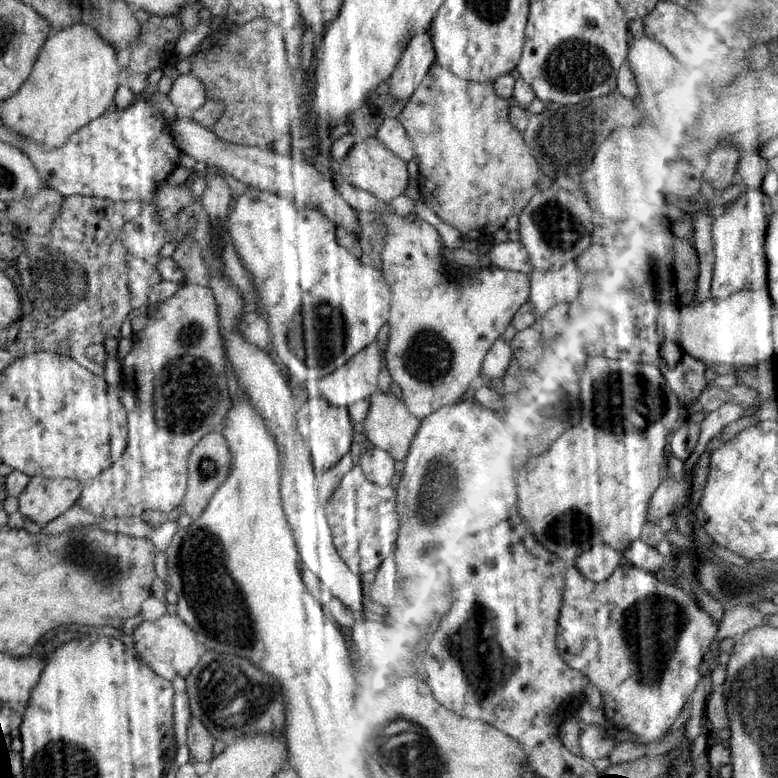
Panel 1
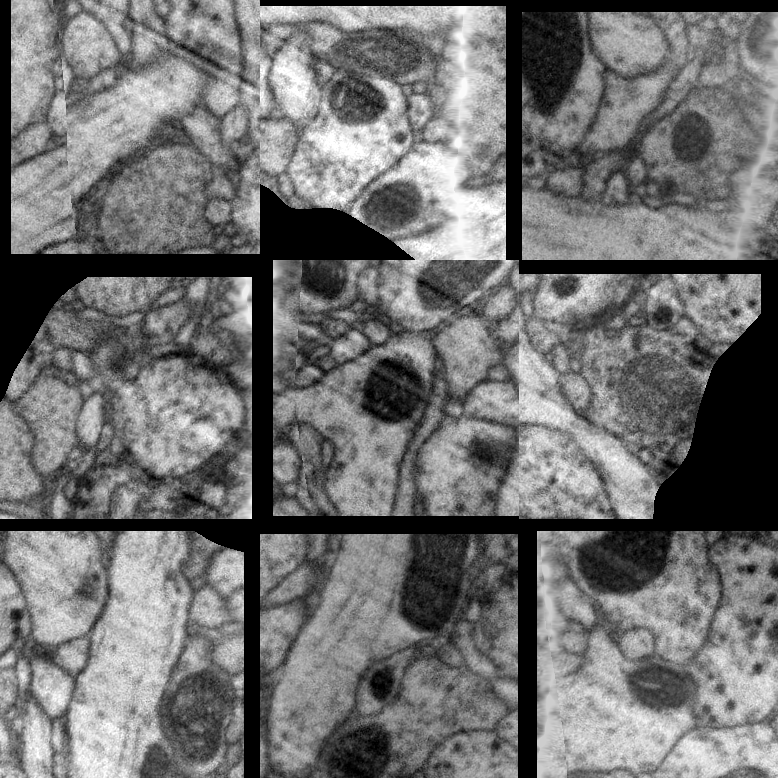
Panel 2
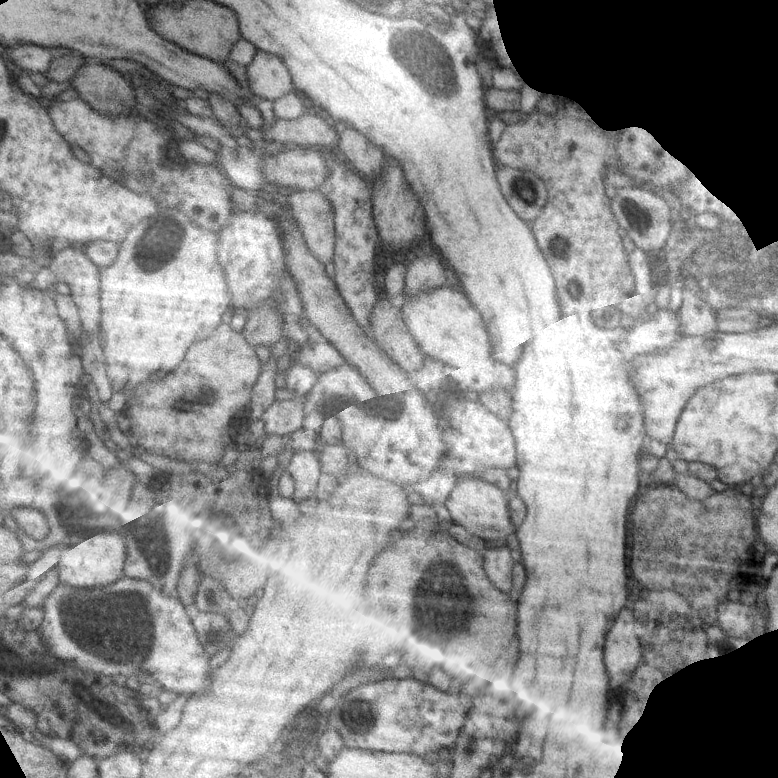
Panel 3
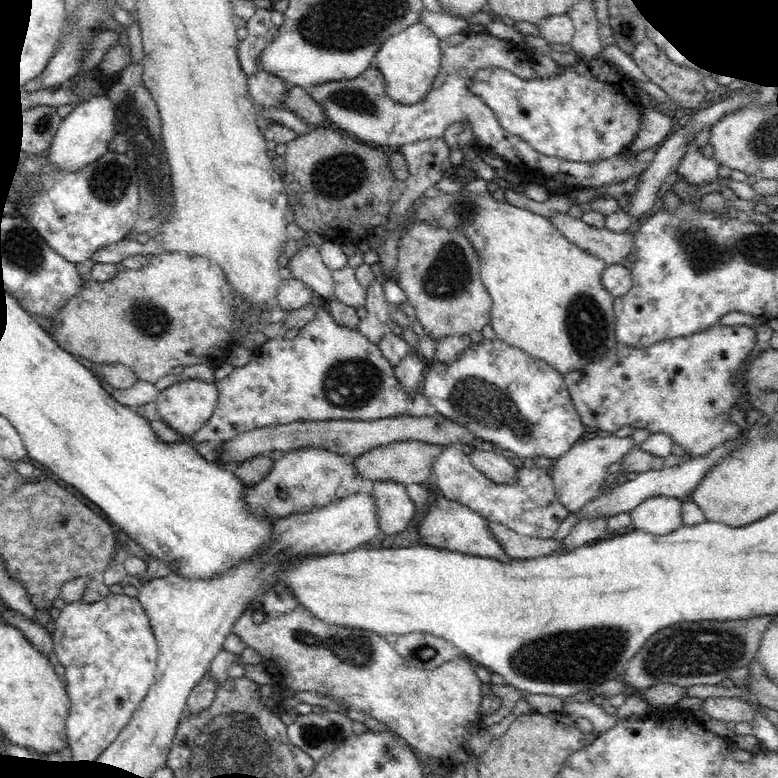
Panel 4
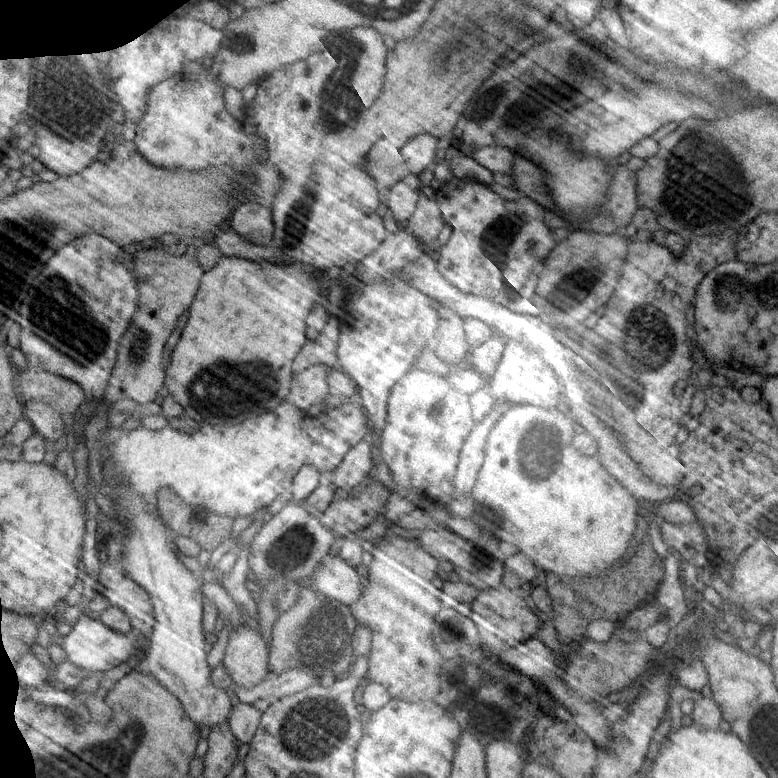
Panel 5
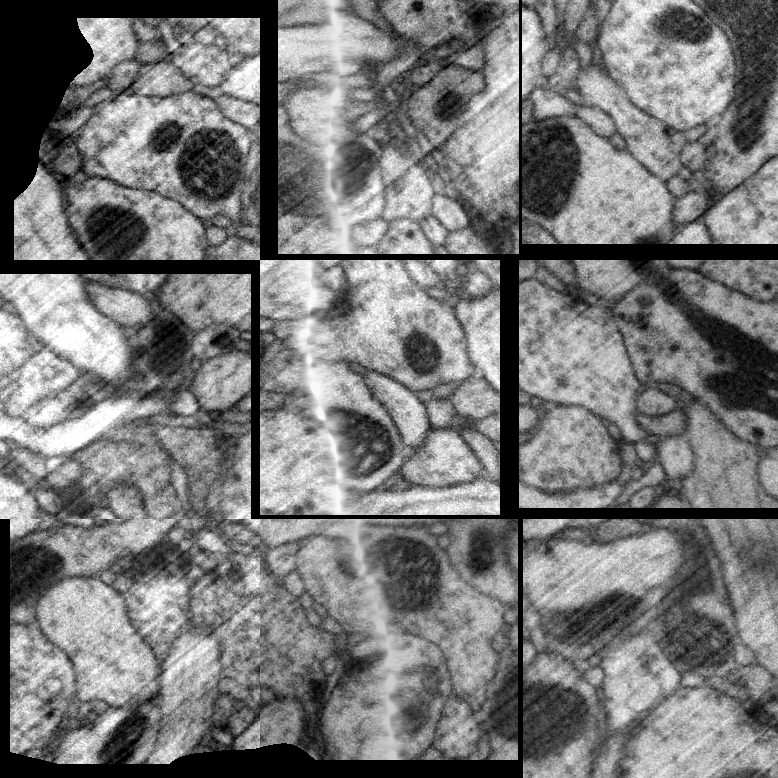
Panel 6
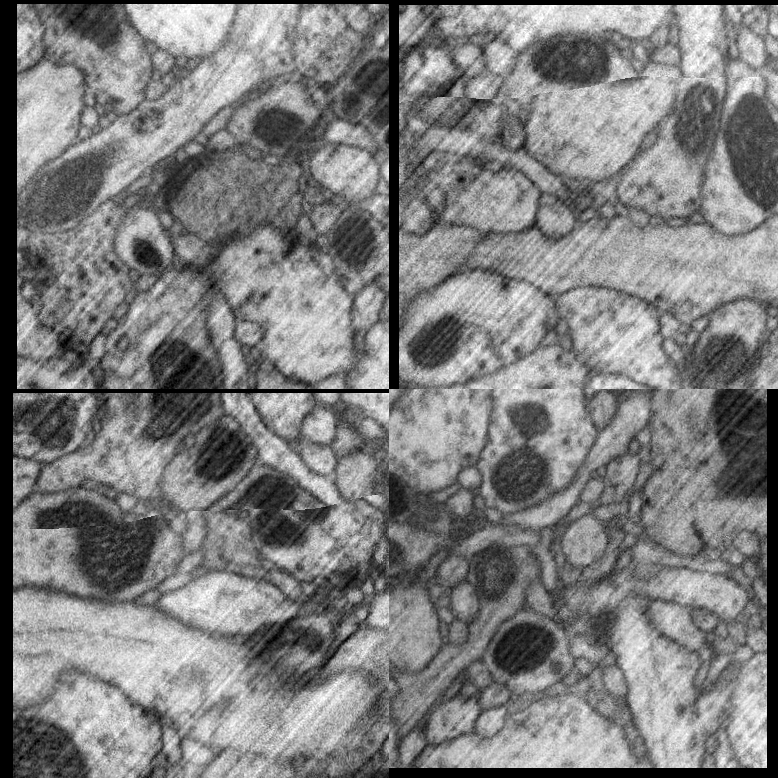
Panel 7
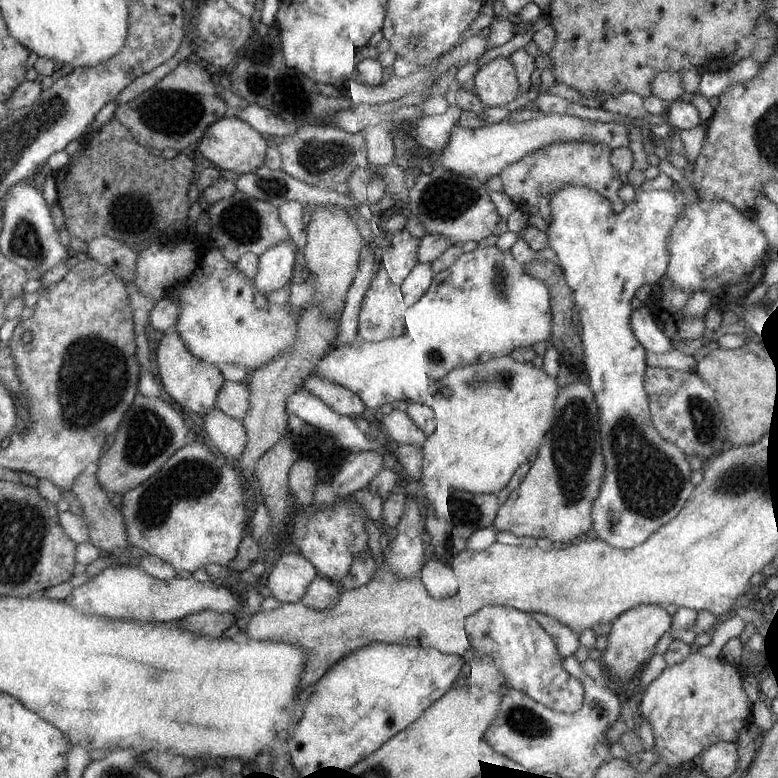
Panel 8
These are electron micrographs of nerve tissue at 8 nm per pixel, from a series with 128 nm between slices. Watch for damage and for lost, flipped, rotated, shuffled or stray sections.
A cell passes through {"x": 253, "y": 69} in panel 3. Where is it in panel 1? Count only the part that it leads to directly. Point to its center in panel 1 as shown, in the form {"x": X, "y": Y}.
{"x": 377, "y": 643}

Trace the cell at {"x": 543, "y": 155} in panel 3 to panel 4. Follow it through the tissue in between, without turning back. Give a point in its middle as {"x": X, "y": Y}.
{"x": 437, "y": 710}

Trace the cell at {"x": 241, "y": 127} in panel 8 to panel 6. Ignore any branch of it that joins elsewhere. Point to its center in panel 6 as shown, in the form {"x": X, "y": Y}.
{"x": 221, "y": 382}

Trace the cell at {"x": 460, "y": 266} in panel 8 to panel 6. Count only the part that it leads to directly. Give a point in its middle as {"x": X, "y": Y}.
{"x": 488, "y": 152}

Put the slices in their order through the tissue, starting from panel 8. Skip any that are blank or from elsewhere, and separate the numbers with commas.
8, 7, 5, 6, 1, 2, 4, 3

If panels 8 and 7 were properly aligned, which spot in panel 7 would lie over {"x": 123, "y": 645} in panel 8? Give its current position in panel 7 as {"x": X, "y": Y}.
{"x": 230, "y": 647}

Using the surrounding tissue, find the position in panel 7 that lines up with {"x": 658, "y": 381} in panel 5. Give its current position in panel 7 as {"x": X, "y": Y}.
{"x": 139, "y": 361}

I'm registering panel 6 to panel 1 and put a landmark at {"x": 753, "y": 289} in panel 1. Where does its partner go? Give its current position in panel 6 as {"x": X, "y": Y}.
{"x": 492, "y": 26}

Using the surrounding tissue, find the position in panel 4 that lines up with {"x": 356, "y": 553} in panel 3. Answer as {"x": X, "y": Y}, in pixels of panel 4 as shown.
{"x": 233, "y": 275}

